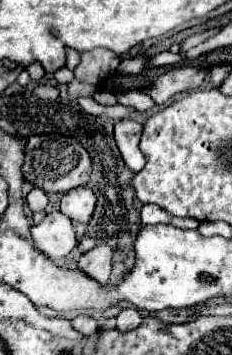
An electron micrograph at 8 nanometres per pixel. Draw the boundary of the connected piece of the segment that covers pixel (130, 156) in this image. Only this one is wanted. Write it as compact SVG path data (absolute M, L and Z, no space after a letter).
M121 119L115 123L115 141L117 147L131 171L141 171L145 167L145 155L139 149L143 125L133 119Z

